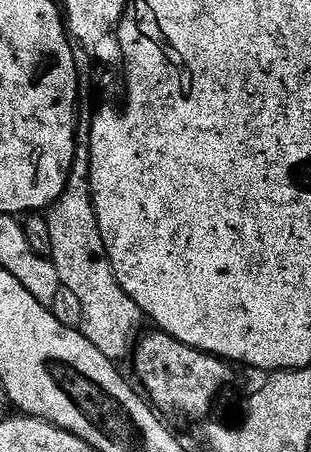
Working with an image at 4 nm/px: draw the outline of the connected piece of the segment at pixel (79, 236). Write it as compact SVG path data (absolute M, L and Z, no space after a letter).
M78 134L69 180L57 202L48 208L47 218L51 233L51 258L59 273L59 281L61 286L71 289L71 293L79 297L79 305L83 308L81 334L95 345L95 349L99 349L99 353L103 353L103 357L114 361L128 360L142 330L143 316L135 301L131 301L119 285L99 233L93 194L89 192L88 134Z

